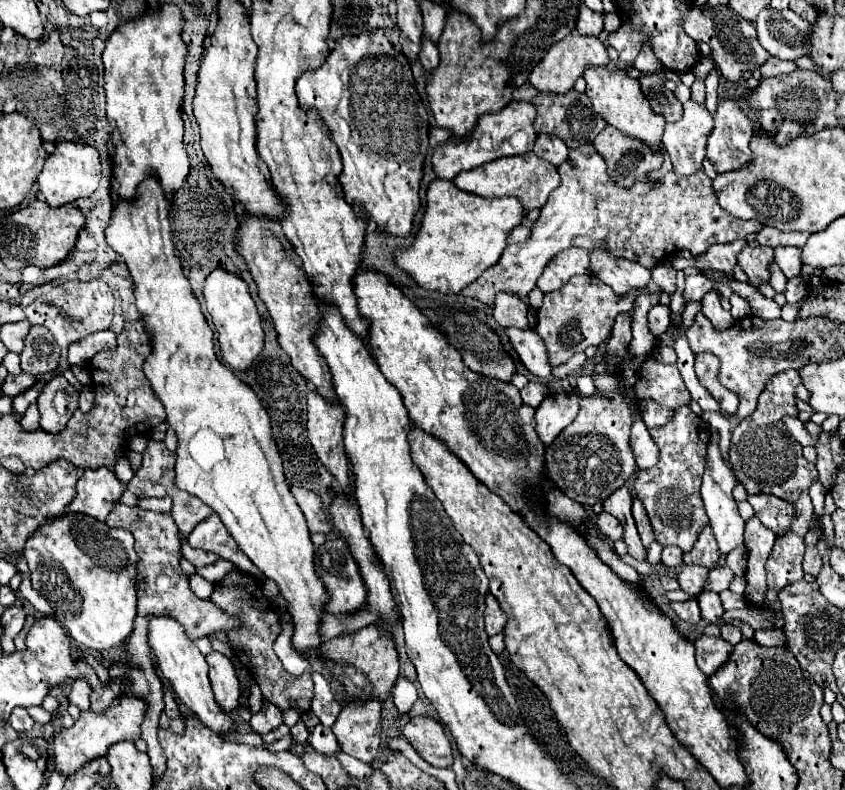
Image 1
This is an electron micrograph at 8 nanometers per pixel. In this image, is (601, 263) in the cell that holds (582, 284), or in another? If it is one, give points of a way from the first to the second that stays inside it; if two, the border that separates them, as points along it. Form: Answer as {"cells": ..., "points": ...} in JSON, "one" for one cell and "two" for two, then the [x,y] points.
{"cells":"two","points":[[591,272],[620,297],[625,297],[631,292],[641,292]]}

